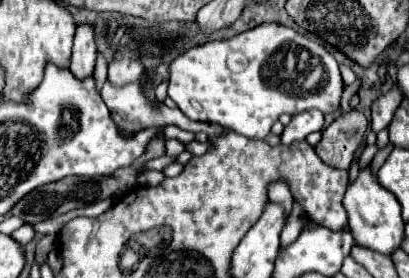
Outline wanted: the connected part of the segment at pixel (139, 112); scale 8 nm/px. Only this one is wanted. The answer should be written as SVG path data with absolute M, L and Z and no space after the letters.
M105 82L103 90L101 90L101 98L103 98L103 102L107 104L107 108L109 108L109 112L111 112L111 118L113 118L113 122L117 124L117 128L119 128L119 132L121 132L123 136L133 136L135 132L145 130L145 128L151 128L151 126L163 128L165 124L175 124L175 126L179 126L179 128L183 128L183 130L191 130L191 132L205 132L207 136L225 136L225 134L231 132L229 128L225 128L225 126L221 126L221 124L189 120L179 108L171 110L171 108L167 108L165 104L161 104L161 106L149 104L149 100L145 100L145 96L143 96L143 92L141 92L141 88L139 88L137 82L127 84L125 88L113 88L109 82Z

